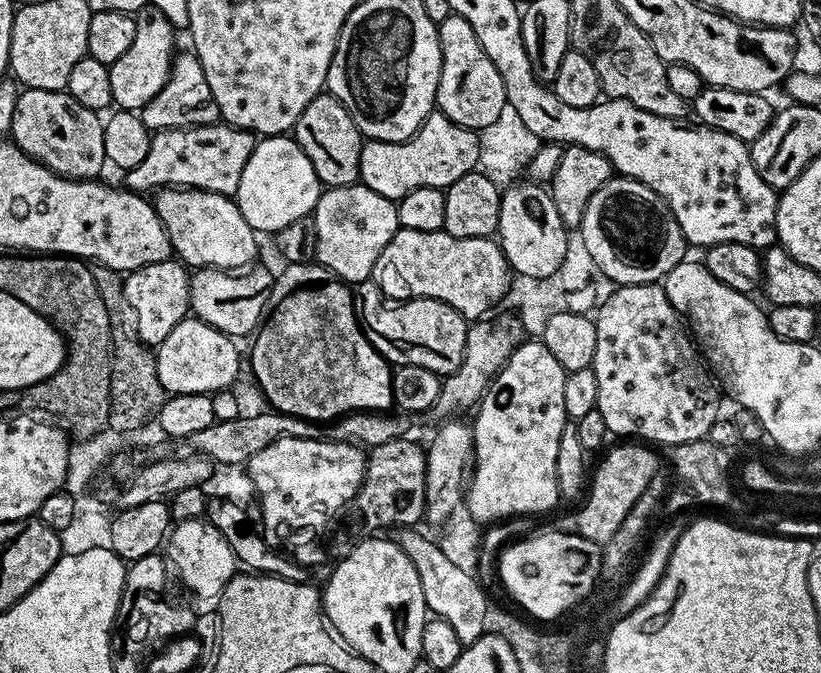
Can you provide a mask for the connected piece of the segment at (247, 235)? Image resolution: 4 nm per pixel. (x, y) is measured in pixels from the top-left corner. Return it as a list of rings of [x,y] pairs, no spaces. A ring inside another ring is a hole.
[[[162,188],[155,193],[154,203],[158,218],[164,223],[172,243],[173,253],[185,265],[196,270],[244,270],[253,263],[251,260],[256,256],[258,236],[246,218],[242,218],[233,197],[217,192],[203,192],[197,188]]]

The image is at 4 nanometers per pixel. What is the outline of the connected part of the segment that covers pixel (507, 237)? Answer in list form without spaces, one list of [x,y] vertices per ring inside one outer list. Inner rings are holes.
[[[536,182],[518,183],[505,187],[500,197],[498,243],[515,275],[555,277],[570,247],[569,229],[558,216],[558,206],[554,206],[547,187]]]

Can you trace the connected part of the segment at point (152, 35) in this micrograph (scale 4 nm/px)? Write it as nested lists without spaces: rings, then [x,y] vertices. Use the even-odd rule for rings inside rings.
[[[151,6],[140,9],[136,16],[134,42],[118,62],[108,65],[110,74],[110,94],[113,105],[120,110],[139,110],[143,108],[158,90],[168,81],[168,72],[172,68],[172,57],[177,47],[177,33],[172,23],[162,14],[162,10]],[[173,47],[173,48],[172,48]]]

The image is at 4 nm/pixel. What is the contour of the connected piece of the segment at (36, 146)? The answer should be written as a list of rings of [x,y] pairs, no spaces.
[[[24,88],[14,108],[10,140],[31,160],[37,160],[67,180],[90,180],[99,177],[99,172],[106,168],[106,142],[101,117],[82,106],[82,102],[75,100],[66,90],[55,92]]]

